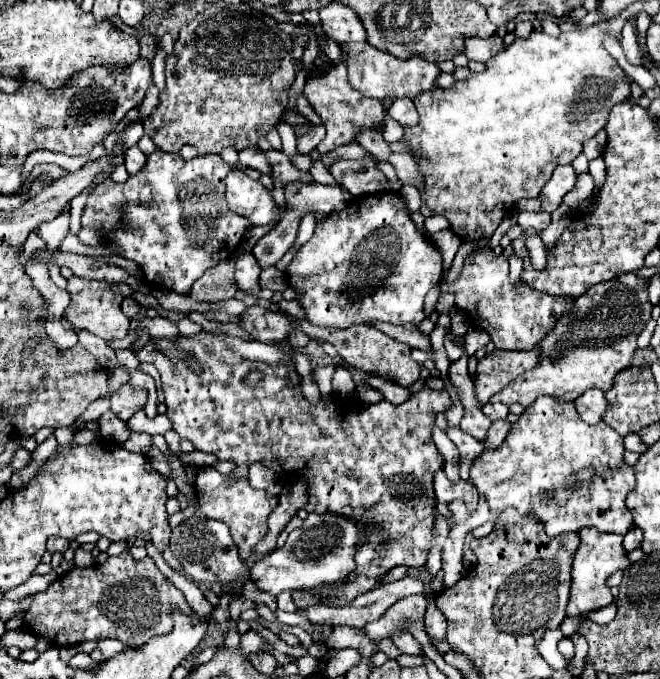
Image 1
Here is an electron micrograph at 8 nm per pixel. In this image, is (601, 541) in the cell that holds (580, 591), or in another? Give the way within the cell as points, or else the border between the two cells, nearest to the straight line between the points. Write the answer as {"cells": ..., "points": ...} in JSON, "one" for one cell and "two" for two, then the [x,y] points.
{"cells":"one","points":[[589,570]]}

